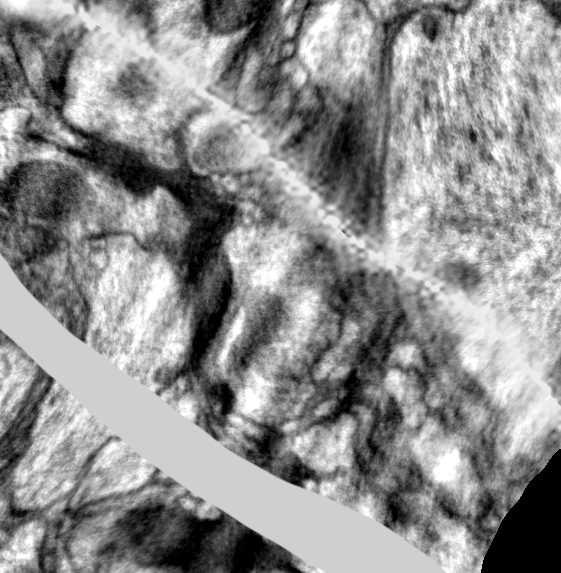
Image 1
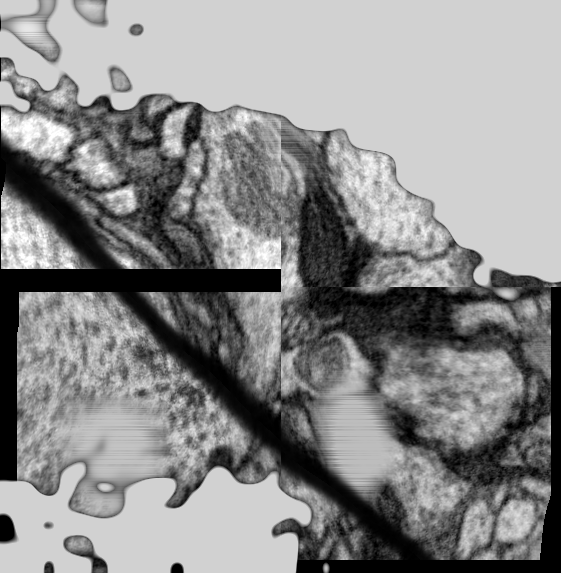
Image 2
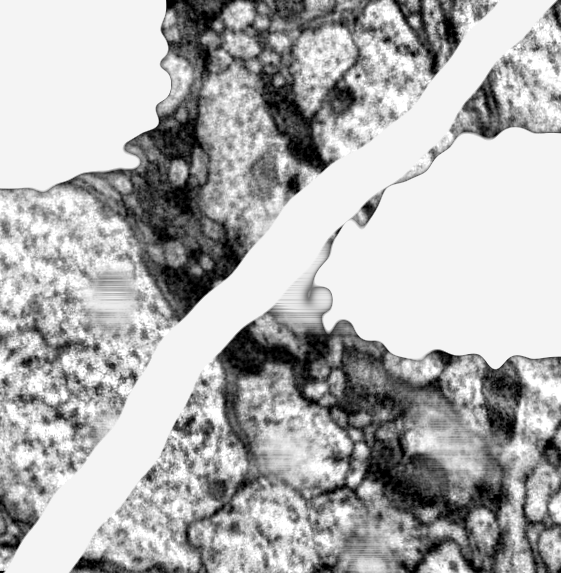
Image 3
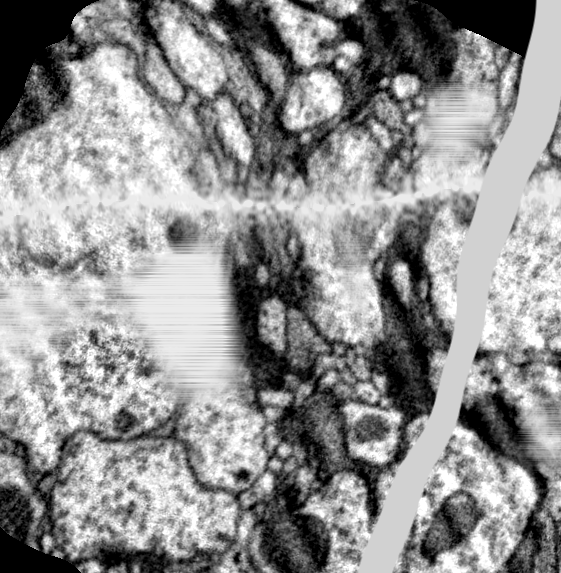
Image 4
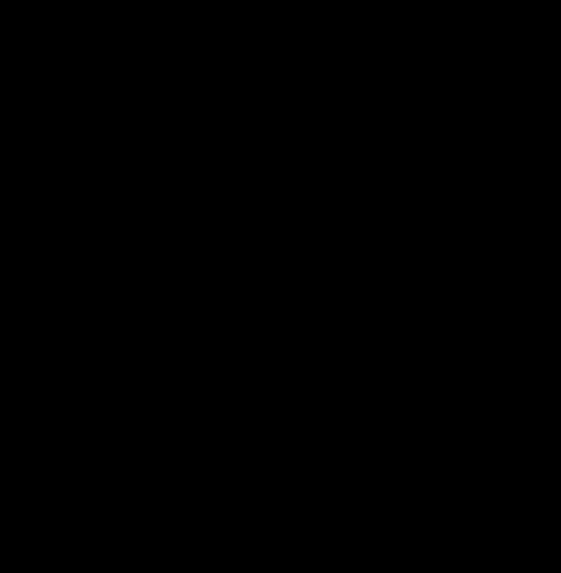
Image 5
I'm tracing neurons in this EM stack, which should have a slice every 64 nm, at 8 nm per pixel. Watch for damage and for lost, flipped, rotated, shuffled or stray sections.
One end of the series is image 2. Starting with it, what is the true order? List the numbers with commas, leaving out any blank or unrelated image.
2, 1, 4, 3

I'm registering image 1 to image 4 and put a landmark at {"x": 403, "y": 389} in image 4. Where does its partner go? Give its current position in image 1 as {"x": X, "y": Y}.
{"x": 199, "y": 193}

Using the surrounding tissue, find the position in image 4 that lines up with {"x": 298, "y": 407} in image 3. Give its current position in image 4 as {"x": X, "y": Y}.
{"x": 247, "y": 402}

